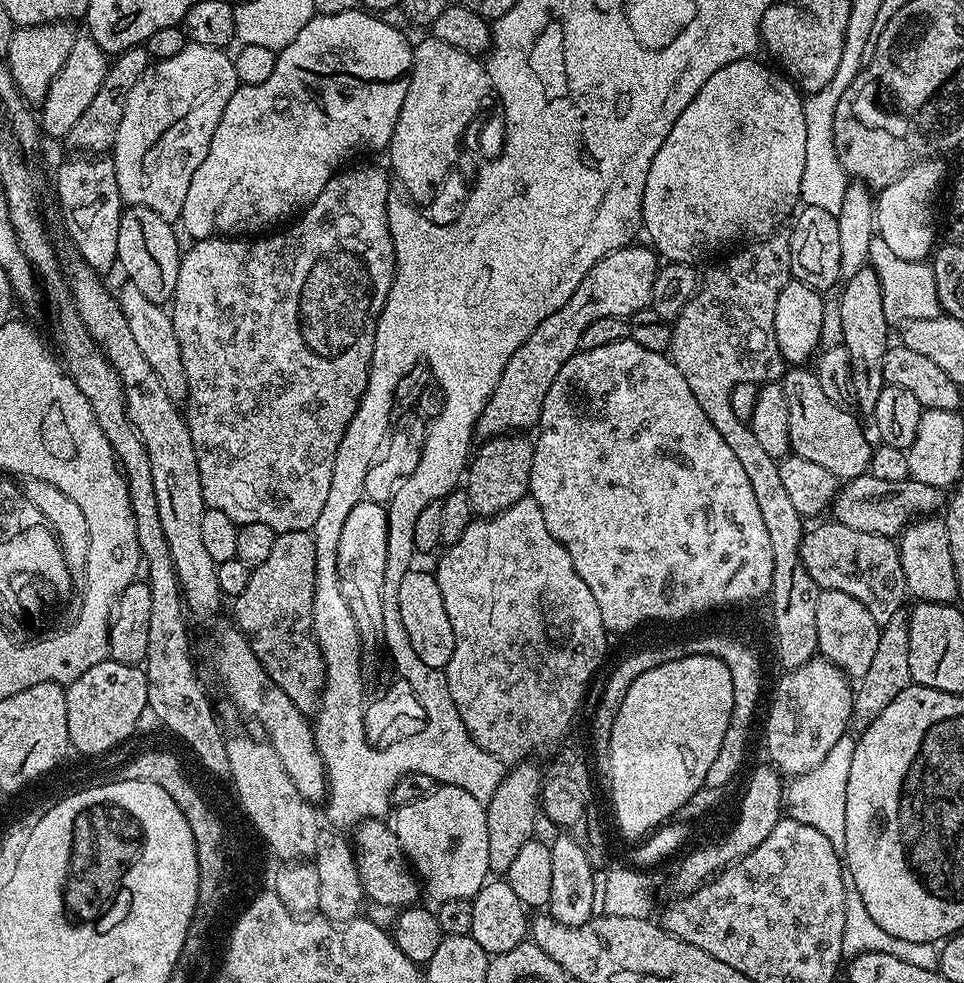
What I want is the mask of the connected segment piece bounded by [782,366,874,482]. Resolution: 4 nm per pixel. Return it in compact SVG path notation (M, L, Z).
M789 367L782 377L782 383L784 393L788 395L792 452L810 462L818 462L818 466L826 466L830 474L844 482L865 475L872 461L874 444L868 441L860 425L861 417L847 407L830 402L830 398L822 394L822 386L815 371L807 367Z

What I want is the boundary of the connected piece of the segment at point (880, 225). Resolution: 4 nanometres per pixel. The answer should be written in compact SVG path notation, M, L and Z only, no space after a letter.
M929 158L919 160L911 168L898 177L890 186L879 189L874 200L874 228L879 239L894 250L898 260L919 260L927 261L933 255L938 244L938 232L936 236L936 195L940 192L940 183L944 180L943 159Z

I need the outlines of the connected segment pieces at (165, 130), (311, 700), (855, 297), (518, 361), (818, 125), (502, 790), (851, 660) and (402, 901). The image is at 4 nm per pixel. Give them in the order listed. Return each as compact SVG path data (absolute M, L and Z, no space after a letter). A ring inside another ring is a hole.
M188 42L182 50L178 50L178 54L149 63L138 82L134 82L134 90L130 90L130 98L126 98L126 110L122 110L122 126L118 126L118 138L110 149L120 199L125 205L149 208L166 221L179 221L182 206L186 203L186 193L190 191L190 180L194 178L194 170L202 166L202 158L206 158L210 150L214 130L218 130L218 122L226 110L226 104L240 84L235 59L231 55L228 57L228 54L222 48Z
M311 531L282 532L274 542L274 551L262 566L253 568L250 583L242 594L234 597L232 608L235 627L240 629L248 645L254 650L258 662L270 674L270 678L305 714L315 713L320 704L320 694L324 690L324 659L316 637L312 635L312 611L316 590L316 551Z
M865 266L862 270L858 270L858 274L847 277L839 292L838 301L841 308L842 338L844 339L842 346L851 354L853 365L860 367L861 364L864 367L861 372L860 369L858 372L854 404L861 413L872 414L876 411L878 394L885 385L880 367L882 358L890 347L890 340L888 340L890 325L884 313L882 286L878 282L876 271L871 266Z
M636 247L619 248L606 254L606 258L602 258L595 264L586 274L586 278L582 278L582 282L577 286L572 297L558 310L554 310L554 314L550 314L550 318L546 318L546 322L542 322L538 330L534 330L534 334L530 334L530 338L526 338L526 342L514 352L510 362L506 364L506 370L502 372L502 378L498 380L498 386L494 388L494 394L490 394L486 402L480 421L476 423L476 432L479 435L491 438L528 430L524 428L535 429L540 422L540 411L542 402L546 398L546 390L550 390L550 382L558 378L558 370L562 370L566 361L574 353L581 351L580 343L586 326L590 326L590 322L598 322L598 318L610 318L611 316L631 318L636 312L651 305L654 280L658 271L658 263L656 264L658 256L651 247Z
M836 76L820 92L813 92L804 101L806 114L806 167L802 170L802 186L800 200L807 207L817 208L839 214L842 210L842 198L846 198L846 190L850 183L848 171L842 166L836 149L834 130L834 110L838 110L838 102L848 88L836 88Z
M521 762L505 771L498 790L486 802L486 842L490 844L490 860L488 871L492 874L506 874L518 850L533 839L538 820L538 805L540 803L540 785L542 783L541 769L536 769L532 762Z
M838 590L821 591L818 598L818 652L836 664L849 678L859 678L870 670L870 660L878 650L881 625L876 624L869 610L849 594Z
M383 819L362 820L355 825L356 840L354 836L354 851L356 854L356 865L358 874L362 878L365 897L376 906L412 906L417 903L416 888L418 892L418 880L414 875L413 869L408 863L408 857L405 856L402 846L398 842L395 831L391 827L384 825Z

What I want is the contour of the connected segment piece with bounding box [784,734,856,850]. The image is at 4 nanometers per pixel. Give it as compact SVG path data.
M851 735L838 738L830 754L826 754L826 758L822 758L814 770L789 779L784 790L787 815L826 834L837 850L843 849L846 838L846 778L850 778L850 762L855 749L856 740Z

